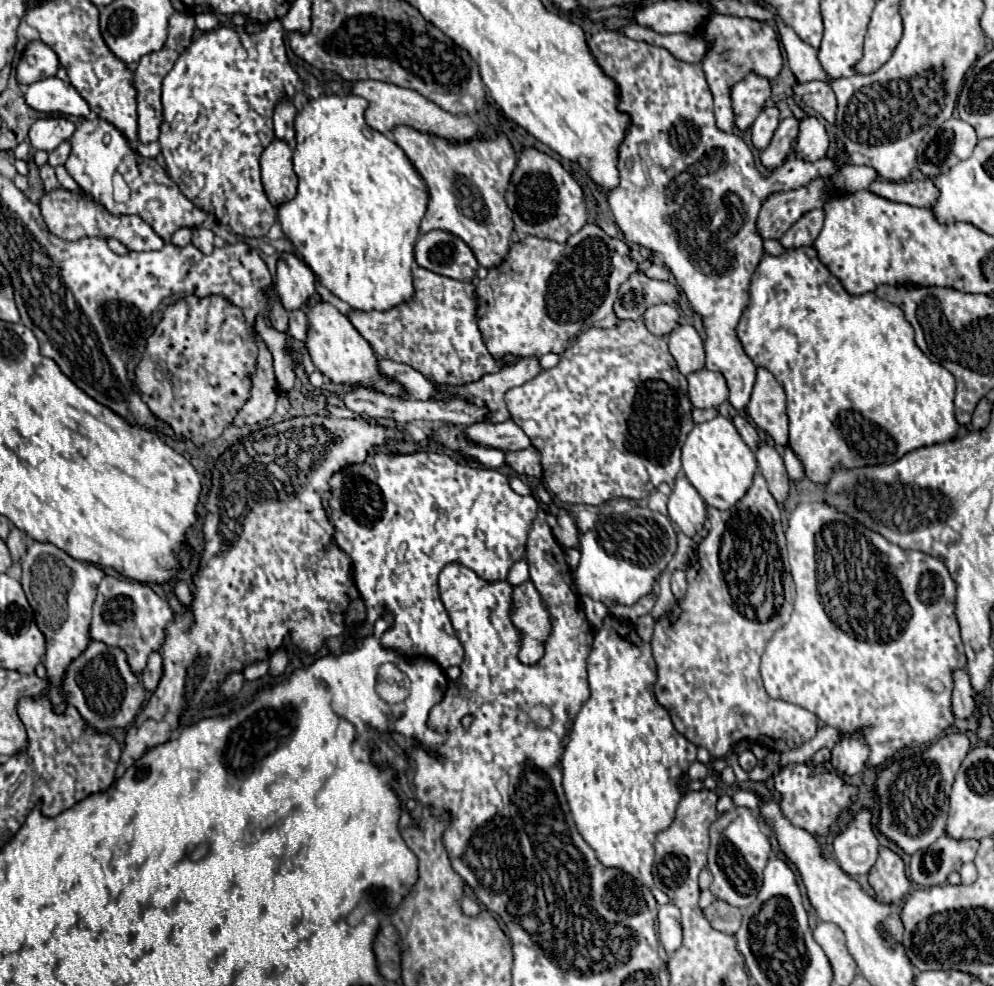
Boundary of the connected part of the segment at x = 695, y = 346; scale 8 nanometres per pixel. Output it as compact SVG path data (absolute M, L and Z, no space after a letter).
M680 324L668 334L670 354L676 360L678 370L688 376L704 368L704 344L694 326Z

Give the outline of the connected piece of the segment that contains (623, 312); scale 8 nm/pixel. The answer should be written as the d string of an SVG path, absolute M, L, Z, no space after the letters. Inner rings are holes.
M650 260L638 264L636 272L618 288L618 298L614 302L614 312L620 320L640 320L644 310L654 302L676 302L678 288L670 282L652 280L646 276Z

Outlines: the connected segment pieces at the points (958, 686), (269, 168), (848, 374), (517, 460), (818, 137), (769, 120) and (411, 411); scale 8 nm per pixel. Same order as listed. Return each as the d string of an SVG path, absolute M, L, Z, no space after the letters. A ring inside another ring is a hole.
M958 668L952 674L954 680L954 688L952 688L952 710L956 718L970 718L976 710L976 702L974 702L974 690L970 686L970 678L966 674L966 670Z
M274 140L260 158L262 184L272 206L280 206L296 198L298 178L292 168L292 150L286 142Z
M814 246L804 248L788 248L780 256L764 254L754 276L750 282L750 302L736 326L736 334L742 342L744 352L750 356L756 368L764 368L780 382L780 386L786 392L787 416L788 416L788 446L794 450L794 454L802 460L808 480L814 484L828 484L832 478L832 472L836 466L842 470L852 470L860 466L878 466L878 464L892 464L894 460L902 458L904 454L917 448L934 444L934 442L948 442L958 432L958 422L954 418L954 392L956 382L954 376L940 364L934 364L914 342L914 330L910 322L904 318L904 312L882 298L878 298L874 292L866 292L860 296L852 296L846 292L842 282L820 262L818 252Z
M534 446L518 450L518 452L508 452L506 454L506 462L516 474L530 476L530 478L542 478L540 452Z
M806 116L802 120L800 132L798 132L798 150L810 162L824 158L828 150L828 136L826 136L824 126L818 122L818 118Z
M766 106L758 114L758 118L752 124L752 144L758 150L764 150L768 146L774 130L778 128L778 122L780 122L780 112L778 112L776 106Z
M356 388L356 390L348 390L344 402L352 412L368 414L374 418L384 416L384 418L392 418L396 422L448 422L448 424L456 424L456 426L468 426L474 422L482 422L486 418L484 408L472 406L470 402L464 402L460 398L454 398L450 402L444 402L438 398L422 402L422 400L412 400L412 398L392 398L392 396L374 392L370 388Z

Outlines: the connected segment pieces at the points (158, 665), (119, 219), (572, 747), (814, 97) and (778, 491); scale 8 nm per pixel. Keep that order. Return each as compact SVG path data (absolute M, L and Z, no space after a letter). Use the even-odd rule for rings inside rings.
M158 652L150 654L148 666L146 666L146 670L142 672L142 676L140 676L140 680L142 680L142 684L144 684L146 690L154 692L154 690L158 688L158 682L160 682L160 678L162 678L162 670L164 670L164 668L162 668L162 656L160 656Z
M66 188L50 190L44 194L44 198L40 202L40 210L46 220L48 230L66 242L76 242L80 238L98 236L102 240L116 238L124 246L128 246L130 250L136 250L136 252L160 250L164 246L162 238L140 216L114 216L90 192L84 192L84 190L82 190L82 194L66 190Z
M612 616L604 620L604 626L594 634L594 646L588 656L588 680L592 696L578 712L570 742L562 754L562 784L572 810L572 818L578 832L590 844L604 866L628 872L646 888L650 888L658 904L666 904L670 898L656 888L652 875L655 864L654 840L674 822L676 806L682 798L676 780L696 760L696 746L676 732L670 714L656 702L656 664L652 650L650 644L640 640L632 624L614 622Z
M794 82L794 92L806 102L806 106L814 108L820 116L824 116L830 124L834 124L836 118L836 102L834 102L834 92L830 86L806 86L800 82Z
M760 442L756 458L758 458L758 464L760 464L760 472L764 474L764 478L768 482L770 494L774 496L774 500L778 504L784 504L790 496L790 478L786 474L782 456L778 454L778 450L774 446Z

